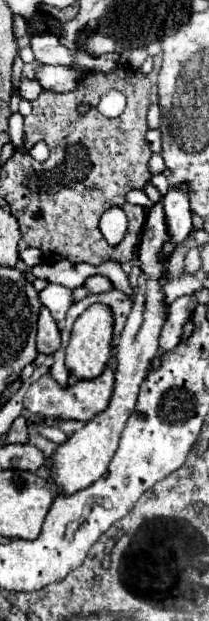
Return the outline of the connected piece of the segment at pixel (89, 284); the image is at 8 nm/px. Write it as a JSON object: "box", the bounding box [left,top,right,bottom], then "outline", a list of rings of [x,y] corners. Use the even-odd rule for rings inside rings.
{"box":[84,275,112,293],"outline":[[[94,275],[94,277],[88,277],[88,279],[84,281],[84,287],[86,287],[90,293],[102,293],[102,291],[110,291],[112,283],[110,283],[110,279],[106,279],[106,277],[102,277],[102,275]]]}

